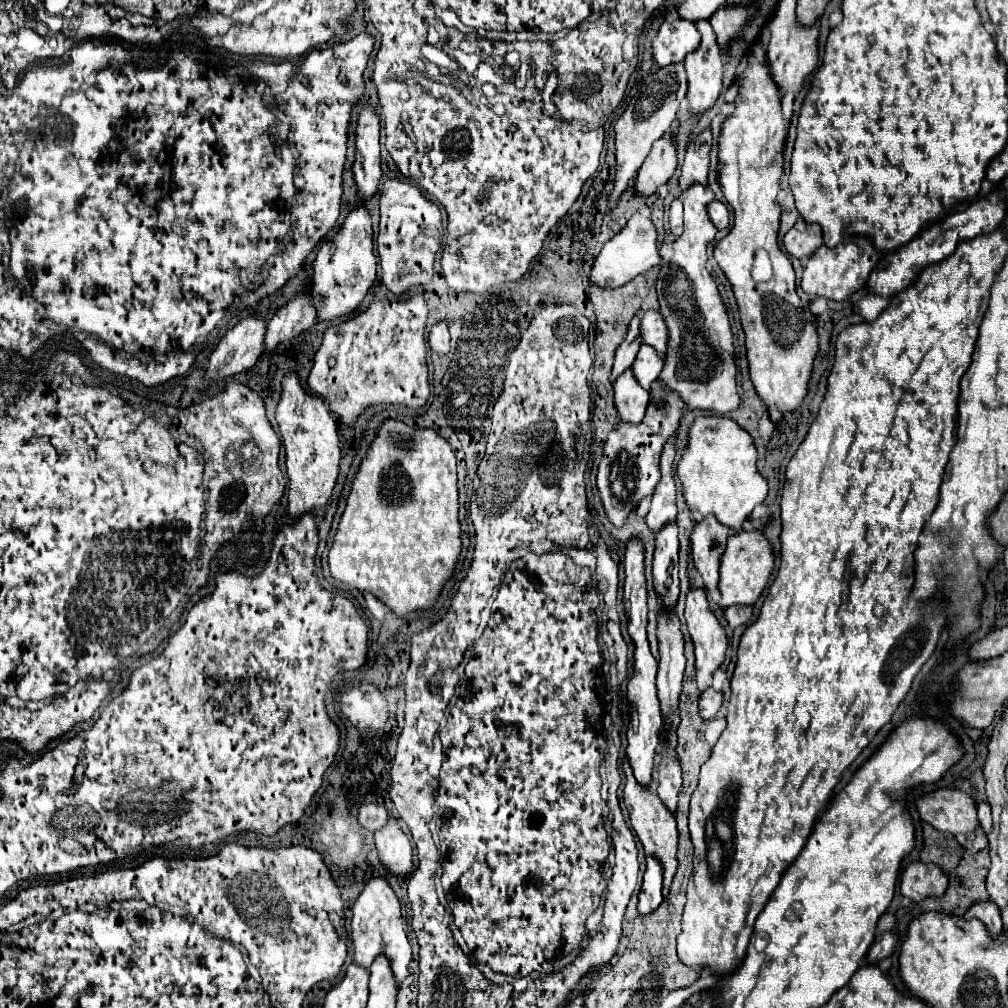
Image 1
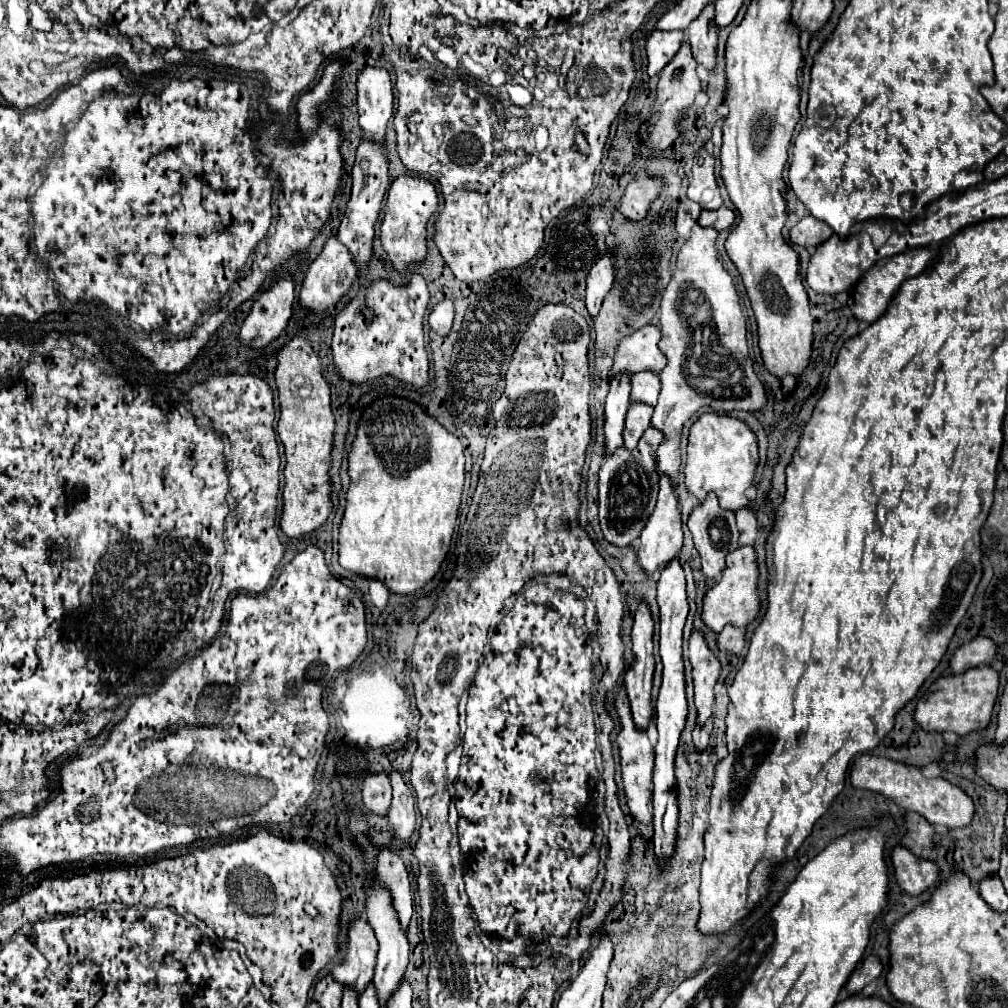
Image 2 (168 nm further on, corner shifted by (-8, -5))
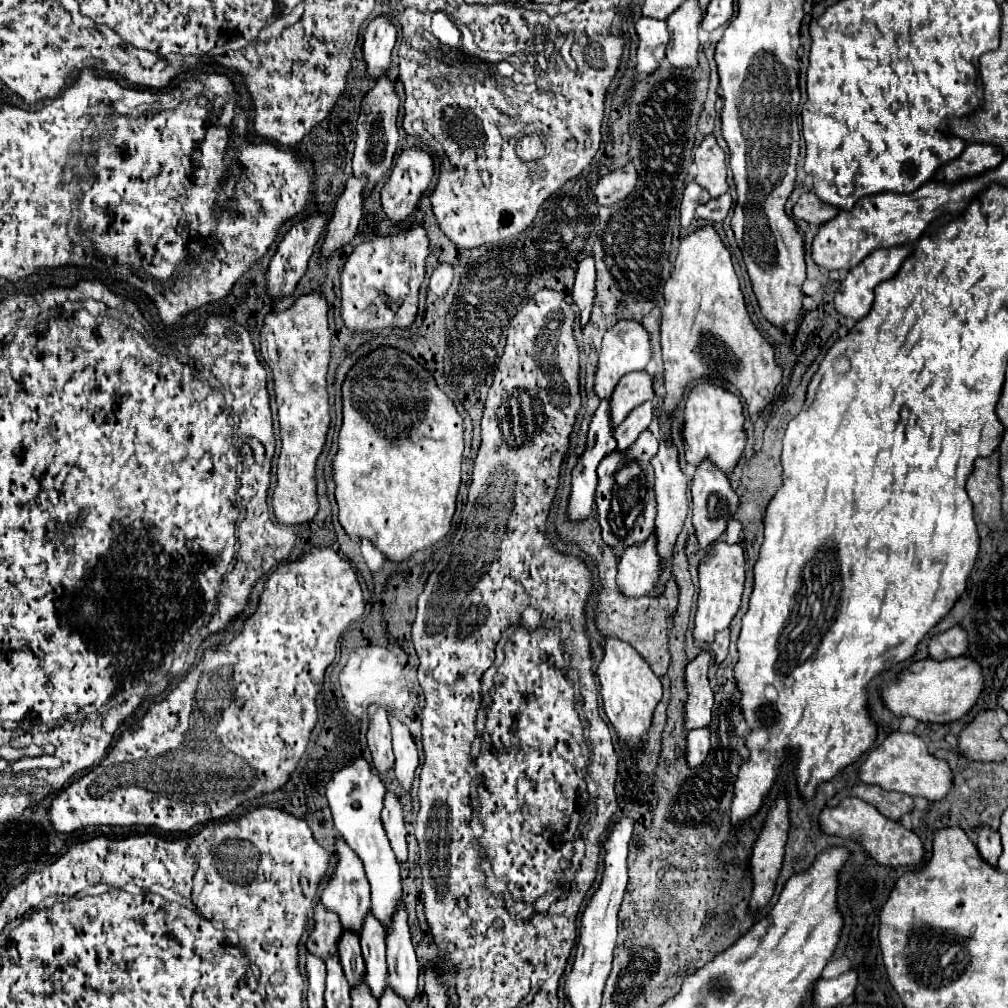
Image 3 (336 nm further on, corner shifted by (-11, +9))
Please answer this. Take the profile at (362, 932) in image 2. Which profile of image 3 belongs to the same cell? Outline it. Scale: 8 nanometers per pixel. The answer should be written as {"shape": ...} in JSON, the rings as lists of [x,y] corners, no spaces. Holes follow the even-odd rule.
{"shape":[[[341,836],[335,838],[335,848],[339,854],[339,864],[335,874],[331,876],[331,880],[327,882],[325,890],[321,892],[321,902],[329,912],[335,912],[343,924],[343,930],[353,932],[353,934],[361,934],[363,924],[365,924],[365,916],[371,910],[371,890],[369,890],[369,882],[365,878],[363,872],[363,864],[361,860],[355,856],[355,852],[345,844],[345,840]]]}

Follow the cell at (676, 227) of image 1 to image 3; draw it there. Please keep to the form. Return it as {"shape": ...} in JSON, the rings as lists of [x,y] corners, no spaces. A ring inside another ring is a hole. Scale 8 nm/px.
{"shape":[[[691,182],[685,192],[683,192],[683,200],[681,200],[681,224],[689,226],[695,218],[695,208],[699,204],[705,204],[709,200],[709,192],[705,188],[701,188],[699,184]]]}

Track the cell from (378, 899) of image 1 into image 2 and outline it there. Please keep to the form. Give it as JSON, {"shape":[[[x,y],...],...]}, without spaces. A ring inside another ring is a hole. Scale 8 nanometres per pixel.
{"shape":[[[388,846],[382,848],[378,860],[380,860],[380,864],[378,864],[380,882],[392,890],[394,908],[398,910],[398,916],[402,920],[402,928],[408,930],[410,916],[412,916],[412,890],[410,890],[410,882],[408,882],[408,870],[406,870],[402,858]]]}

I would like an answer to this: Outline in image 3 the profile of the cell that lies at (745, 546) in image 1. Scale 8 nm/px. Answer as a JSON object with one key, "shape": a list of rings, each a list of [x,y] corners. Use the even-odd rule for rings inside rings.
{"shape":[[[717,540],[717,544],[713,544],[707,556],[699,562],[699,600],[693,628],[693,636],[699,646],[709,646],[713,642],[715,632],[731,624],[731,620],[739,610],[743,588],[745,588],[745,550],[741,548],[741,544],[727,544],[723,540]]]}

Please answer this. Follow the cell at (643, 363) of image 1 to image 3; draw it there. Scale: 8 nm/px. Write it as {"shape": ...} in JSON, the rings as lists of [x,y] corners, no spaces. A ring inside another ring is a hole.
{"shape":[[[645,370],[629,372],[619,380],[619,384],[611,394],[611,420],[615,420],[615,426],[619,426],[625,420],[625,416],[639,404],[647,400],[651,402],[657,400],[653,384],[655,376],[651,376]]]}

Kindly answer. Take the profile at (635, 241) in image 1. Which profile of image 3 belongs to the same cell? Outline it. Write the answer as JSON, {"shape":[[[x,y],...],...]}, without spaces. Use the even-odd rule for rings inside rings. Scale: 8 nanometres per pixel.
{"shape":[[[589,256],[579,262],[577,276],[575,276],[575,286],[573,286],[573,300],[579,308],[581,314],[581,326],[585,326],[591,318],[591,308],[595,300],[595,260]]]}

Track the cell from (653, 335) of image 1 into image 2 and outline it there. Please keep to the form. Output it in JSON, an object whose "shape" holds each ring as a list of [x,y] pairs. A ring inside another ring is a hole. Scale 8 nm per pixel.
{"shape":[[[644,326],[618,342],[614,350],[614,364],[608,372],[608,380],[616,374],[638,374],[642,370],[650,370],[658,374],[666,366],[664,354],[658,350],[662,334],[658,326]]]}

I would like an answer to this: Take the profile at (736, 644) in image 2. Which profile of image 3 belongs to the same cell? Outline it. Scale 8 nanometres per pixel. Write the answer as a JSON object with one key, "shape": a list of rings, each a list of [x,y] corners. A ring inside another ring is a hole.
{"shape":[[[729,628],[715,634],[715,640],[711,644],[711,650],[715,652],[715,662],[723,662],[725,656],[729,654],[729,634],[731,634]]]}

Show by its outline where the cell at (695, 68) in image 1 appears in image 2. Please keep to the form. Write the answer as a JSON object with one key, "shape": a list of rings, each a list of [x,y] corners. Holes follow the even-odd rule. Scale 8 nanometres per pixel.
{"shape":[[[714,4],[704,6],[698,18],[688,26],[688,42],[692,46],[694,58],[706,70],[712,70],[716,64],[716,42],[718,42],[718,28],[714,26]]]}

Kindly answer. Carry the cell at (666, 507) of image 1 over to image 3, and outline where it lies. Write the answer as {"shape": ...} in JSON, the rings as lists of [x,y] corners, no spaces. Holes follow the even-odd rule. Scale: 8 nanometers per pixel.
{"shape":[[[651,532],[645,542],[629,546],[623,552],[617,572],[619,590],[625,596],[649,594],[659,584],[661,566],[663,558],[657,552],[657,536]]]}

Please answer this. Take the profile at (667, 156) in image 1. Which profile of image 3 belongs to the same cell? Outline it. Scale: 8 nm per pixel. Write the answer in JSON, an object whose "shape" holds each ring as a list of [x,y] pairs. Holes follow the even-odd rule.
{"shape":[[[627,164],[619,170],[613,170],[597,182],[597,188],[595,188],[597,202],[601,206],[611,206],[615,202],[621,202],[635,190],[635,184],[637,184],[635,166]]]}

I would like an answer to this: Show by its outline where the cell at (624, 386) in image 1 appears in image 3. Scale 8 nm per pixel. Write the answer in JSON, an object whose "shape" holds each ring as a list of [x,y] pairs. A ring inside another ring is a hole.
{"shape":[[[643,402],[615,428],[617,450],[625,450],[627,446],[631,446],[639,438],[639,434],[651,424],[651,420],[653,420],[653,402]]]}

